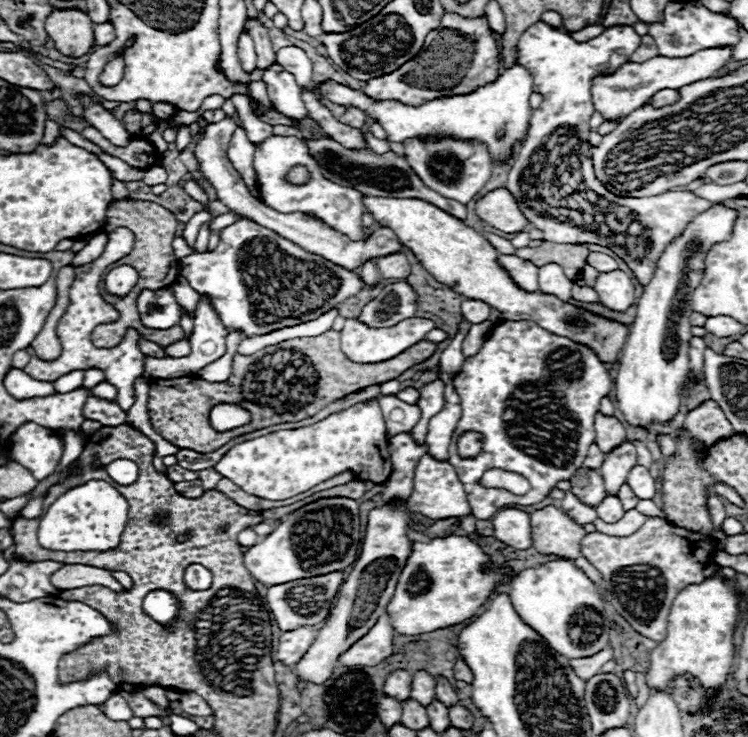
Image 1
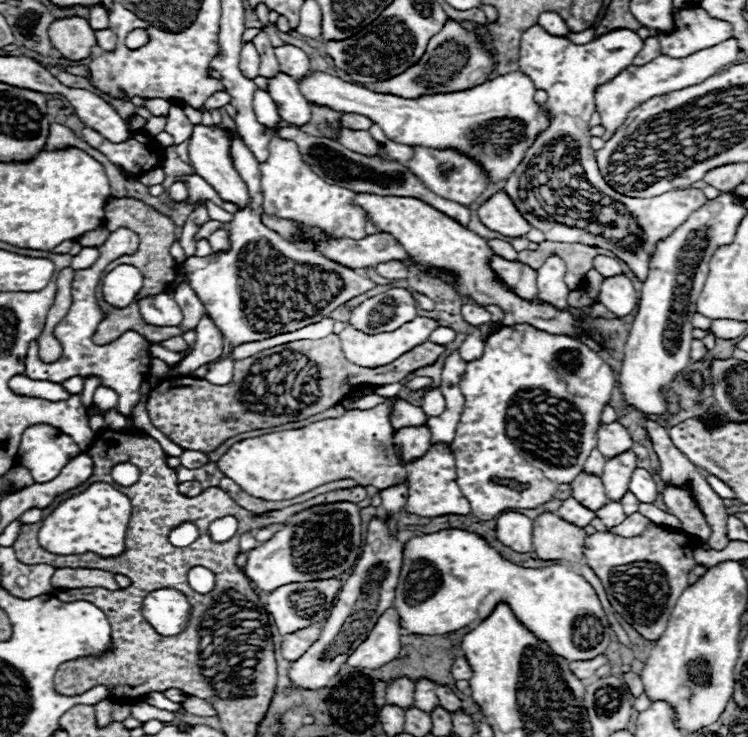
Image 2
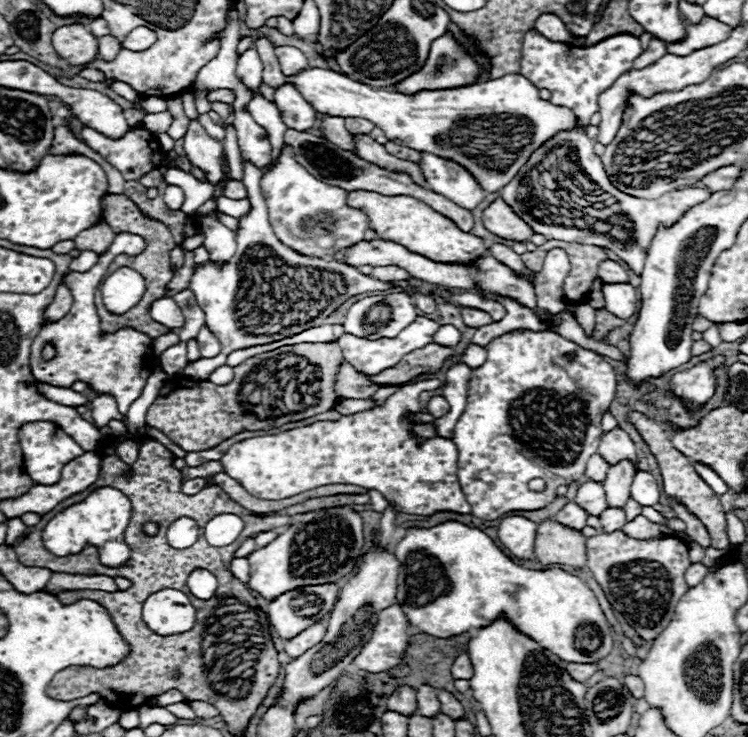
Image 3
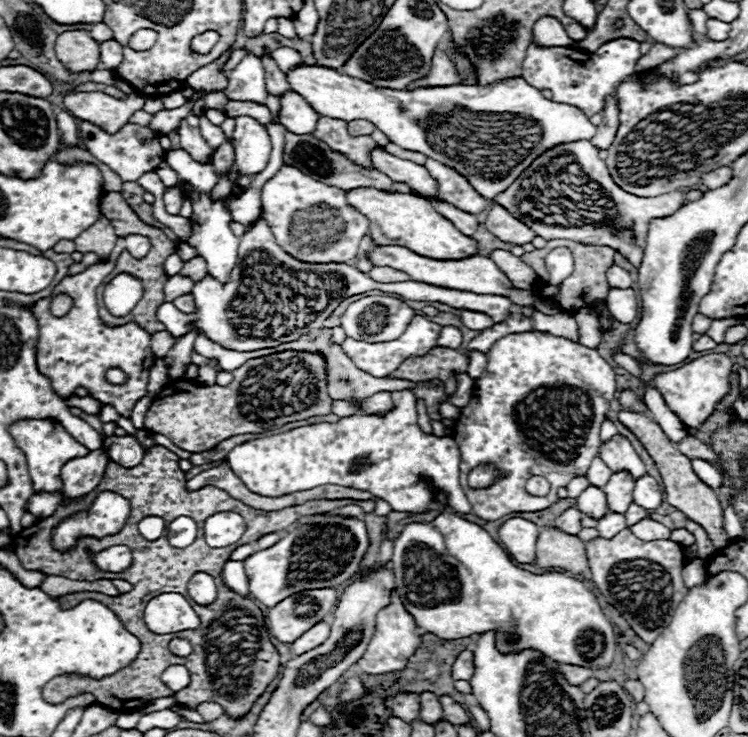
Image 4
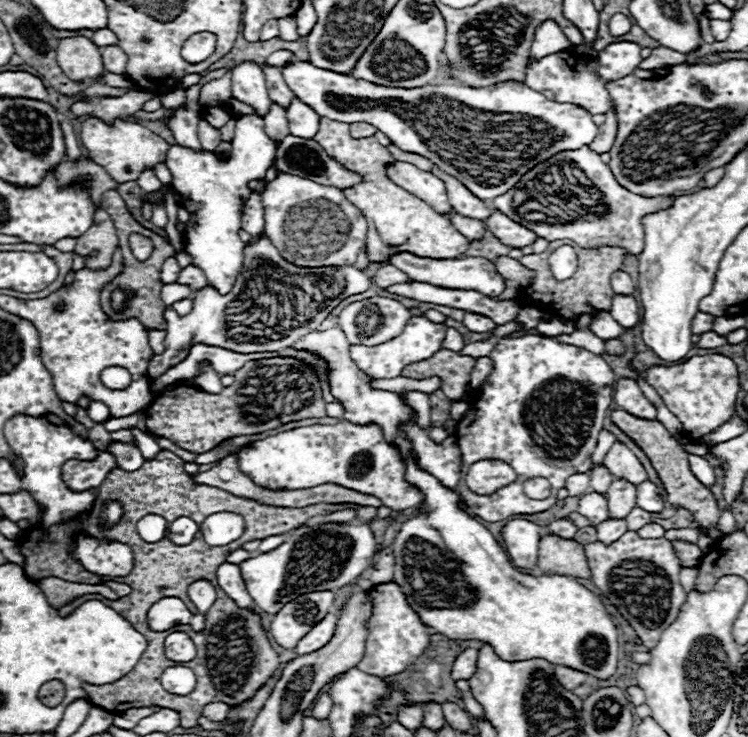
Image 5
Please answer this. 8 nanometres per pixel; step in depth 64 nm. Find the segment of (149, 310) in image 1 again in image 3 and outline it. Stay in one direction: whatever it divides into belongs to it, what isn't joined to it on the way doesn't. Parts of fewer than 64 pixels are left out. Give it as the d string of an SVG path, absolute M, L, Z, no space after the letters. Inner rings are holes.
M164 296L158 302L153 302L149 313L154 321L168 326L170 330L182 328L184 325L185 320L182 310L176 306L176 302L172 298Z

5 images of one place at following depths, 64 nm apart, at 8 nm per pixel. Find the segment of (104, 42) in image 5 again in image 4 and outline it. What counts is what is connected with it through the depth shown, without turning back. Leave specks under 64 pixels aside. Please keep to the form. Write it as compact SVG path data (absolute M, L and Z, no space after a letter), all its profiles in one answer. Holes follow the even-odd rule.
M102 22L102 26L92 26L92 30L90 30L90 36L98 42L98 44L102 44L102 42L106 42L106 40L114 40L114 34L112 34L112 30Z

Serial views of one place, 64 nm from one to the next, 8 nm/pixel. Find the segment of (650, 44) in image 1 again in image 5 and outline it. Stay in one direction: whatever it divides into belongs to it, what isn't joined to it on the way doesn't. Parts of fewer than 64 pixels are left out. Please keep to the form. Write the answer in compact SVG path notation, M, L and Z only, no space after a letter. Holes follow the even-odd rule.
M658 46L652 50L652 54L640 62L640 68L644 70L654 70L654 68L666 68L666 66L674 66L674 64L684 64L686 56L678 54L674 50L666 50L664 46Z

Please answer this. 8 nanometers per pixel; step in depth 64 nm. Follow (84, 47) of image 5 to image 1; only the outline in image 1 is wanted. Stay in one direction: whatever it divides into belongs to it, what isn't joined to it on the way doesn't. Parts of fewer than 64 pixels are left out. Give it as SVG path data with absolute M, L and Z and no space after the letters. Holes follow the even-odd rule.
M52 10L46 20L46 32L64 56L80 58L94 46L92 22L80 10Z

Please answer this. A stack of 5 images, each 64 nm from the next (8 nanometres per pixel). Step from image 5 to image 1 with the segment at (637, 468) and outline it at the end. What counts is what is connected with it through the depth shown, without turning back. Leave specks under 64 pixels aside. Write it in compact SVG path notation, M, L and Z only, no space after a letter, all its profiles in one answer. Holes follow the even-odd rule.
M598 412L596 420L594 420L594 426L596 426L596 444L604 454L612 452L614 448L618 448L620 444L624 444L628 440L626 428L614 416L608 418L608 416L602 416Z

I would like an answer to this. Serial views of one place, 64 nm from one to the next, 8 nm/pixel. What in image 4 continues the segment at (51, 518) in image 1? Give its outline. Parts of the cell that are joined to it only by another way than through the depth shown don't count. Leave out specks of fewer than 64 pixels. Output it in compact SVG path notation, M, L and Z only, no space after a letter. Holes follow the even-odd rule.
M104 492L96 498L90 512L78 514L74 518L66 518L54 530L54 546L58 550L66 550L76 544L78 536L106 536L116 534L130 514L128 500L122 496ZM114 545L92 554L92 564L104 572L122 572L132 566L132 550L125 545Z

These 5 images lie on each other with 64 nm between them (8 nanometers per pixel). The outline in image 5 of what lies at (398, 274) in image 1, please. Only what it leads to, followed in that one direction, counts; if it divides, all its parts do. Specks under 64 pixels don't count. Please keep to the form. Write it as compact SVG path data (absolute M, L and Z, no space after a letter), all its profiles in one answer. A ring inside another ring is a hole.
M384 266L384 268L380 268L376 274L374 274L374 278L372 278L372 282L378 286L378 288L388 288L388 286L394 286L394 284L402 284L402 282L406 282L408 280L408 274L404 274L402 270L398 270L398 268L394 268L394 266Z

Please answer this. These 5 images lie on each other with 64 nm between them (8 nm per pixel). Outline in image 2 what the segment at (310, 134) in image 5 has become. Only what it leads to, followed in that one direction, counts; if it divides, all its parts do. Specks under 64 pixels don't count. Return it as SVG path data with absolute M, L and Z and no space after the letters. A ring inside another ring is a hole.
M278 74L276 78L268 80L270 96L278 106L278 114L282 120L294 126L304 126L312 118L310 102L300 94L298 82L294 82L288 74Z

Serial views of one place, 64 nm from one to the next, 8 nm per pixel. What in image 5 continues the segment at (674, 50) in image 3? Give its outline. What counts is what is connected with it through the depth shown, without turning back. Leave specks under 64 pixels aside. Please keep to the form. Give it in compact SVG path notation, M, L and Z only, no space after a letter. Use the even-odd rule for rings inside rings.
M710 20L710 30L716 40L726 40L730 36L732 22L730 20Z

